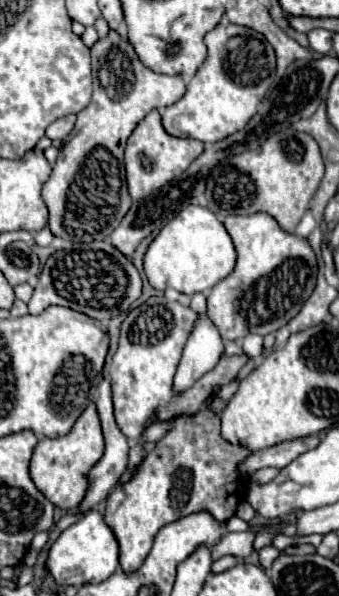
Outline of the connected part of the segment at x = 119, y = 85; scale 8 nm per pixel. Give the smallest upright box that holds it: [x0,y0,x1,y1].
[43,30,185,244]

